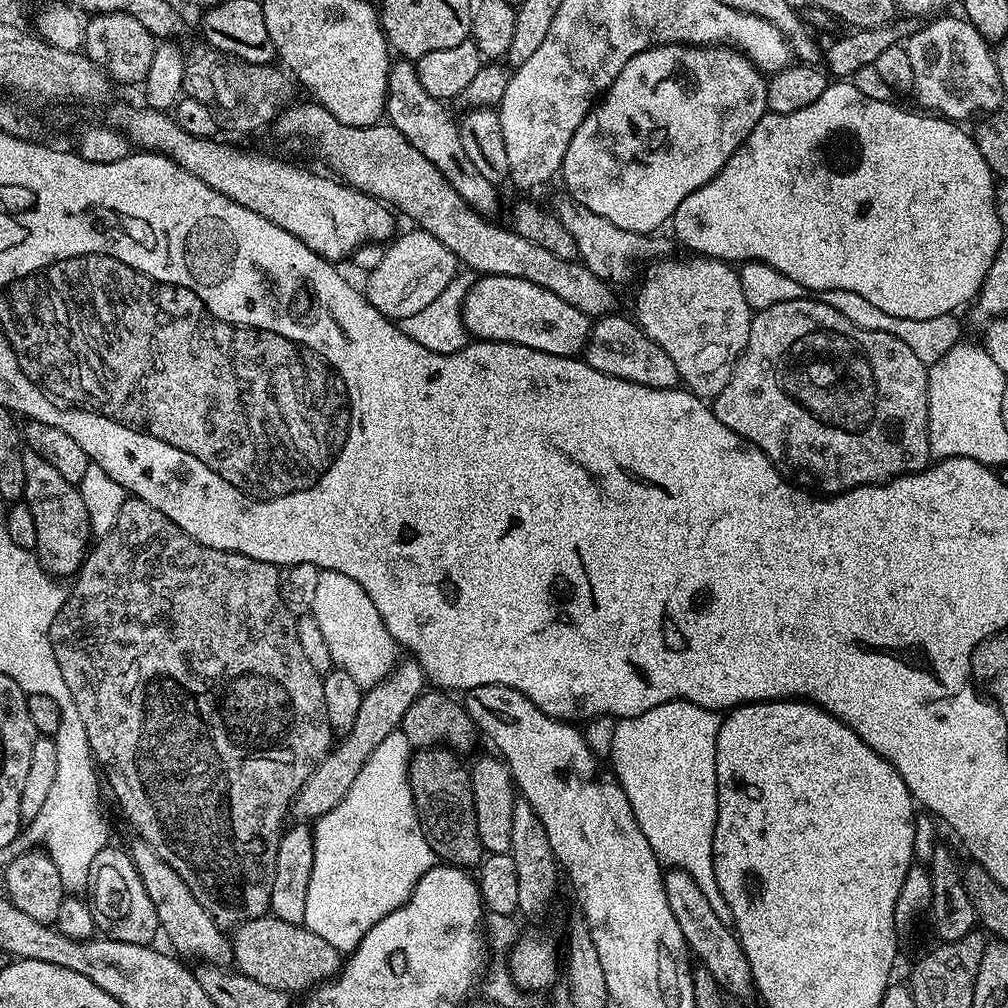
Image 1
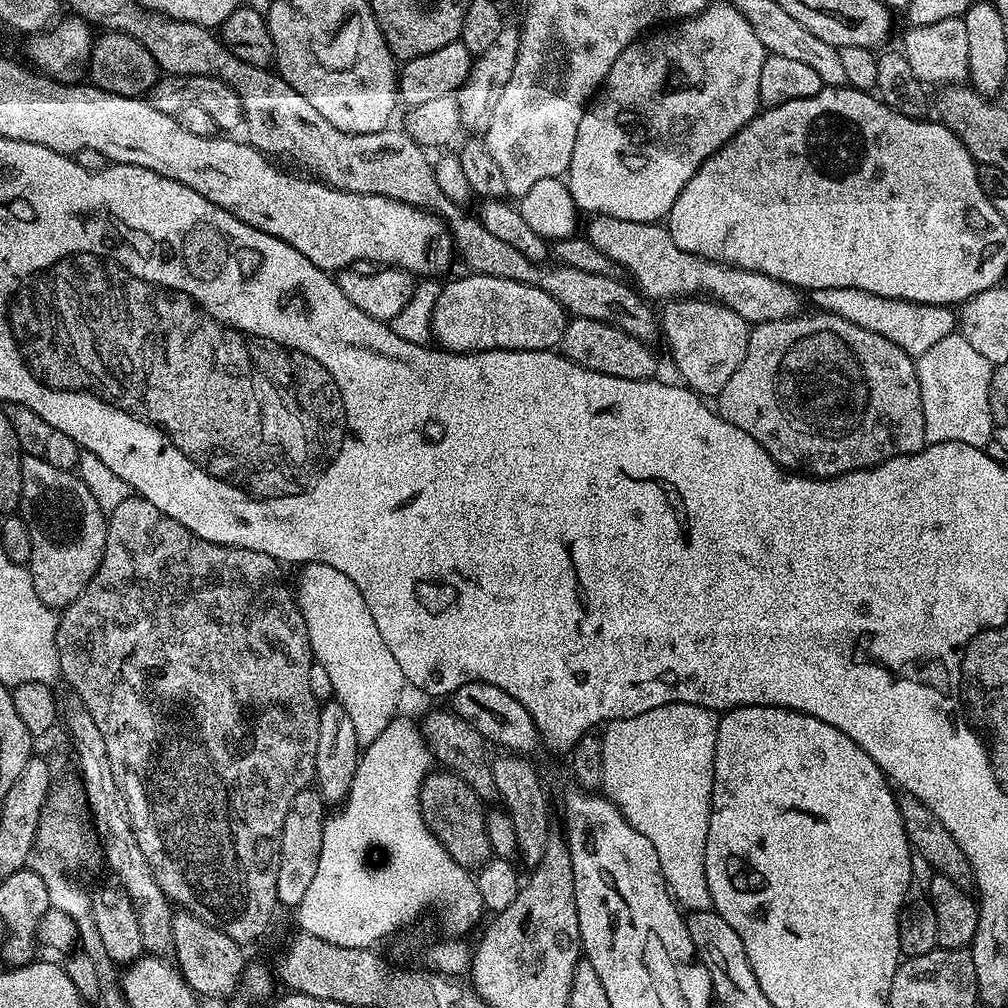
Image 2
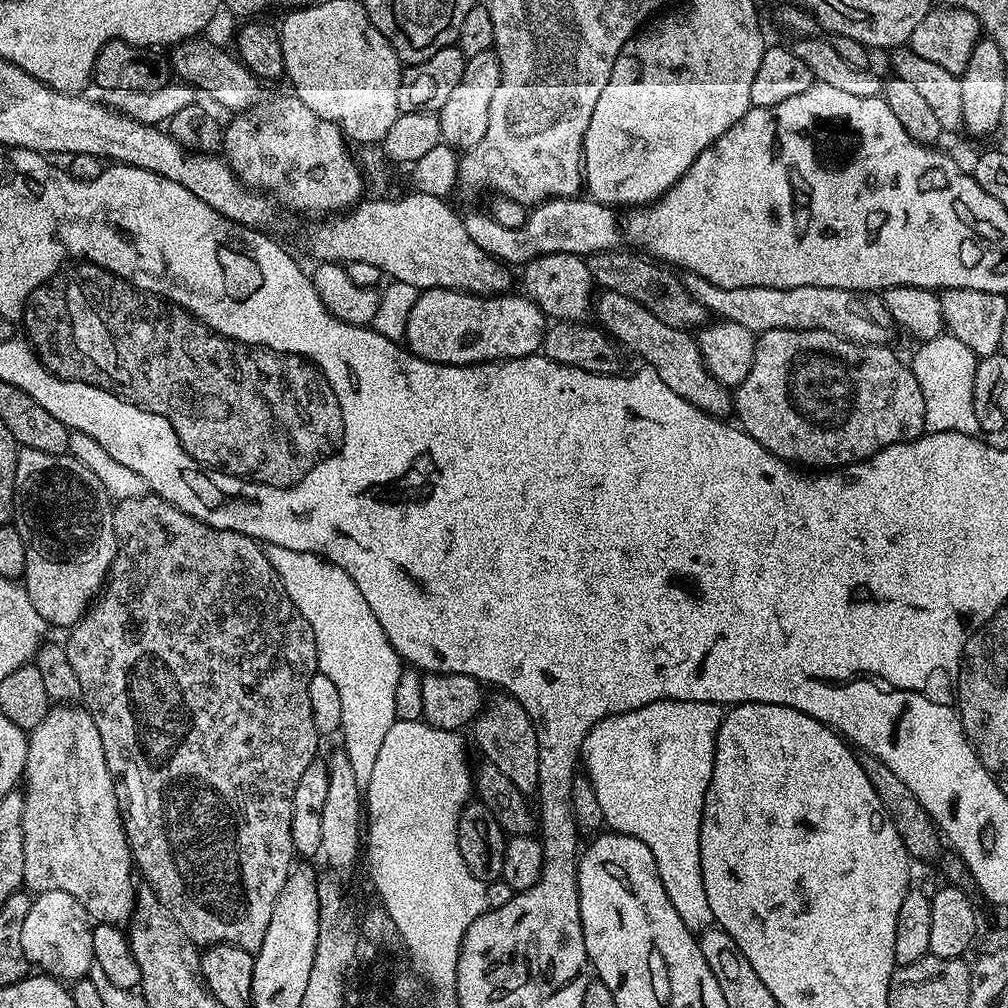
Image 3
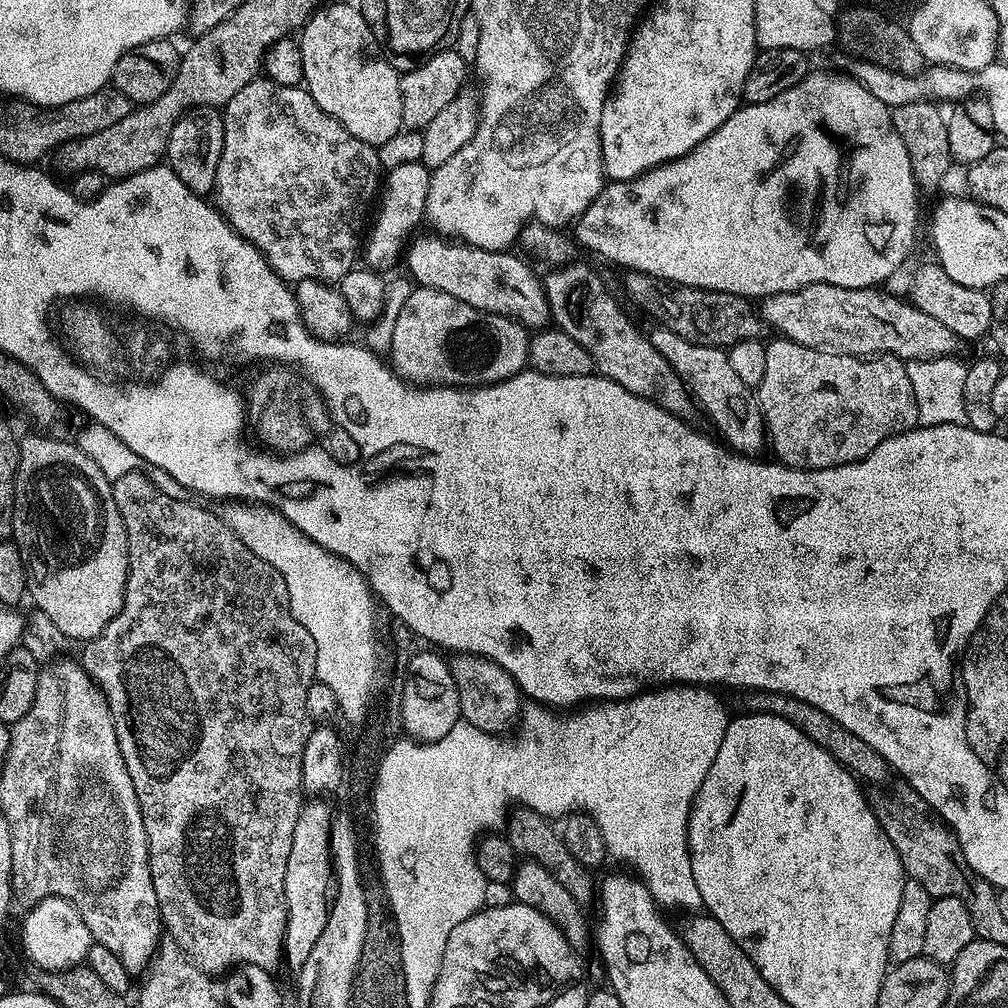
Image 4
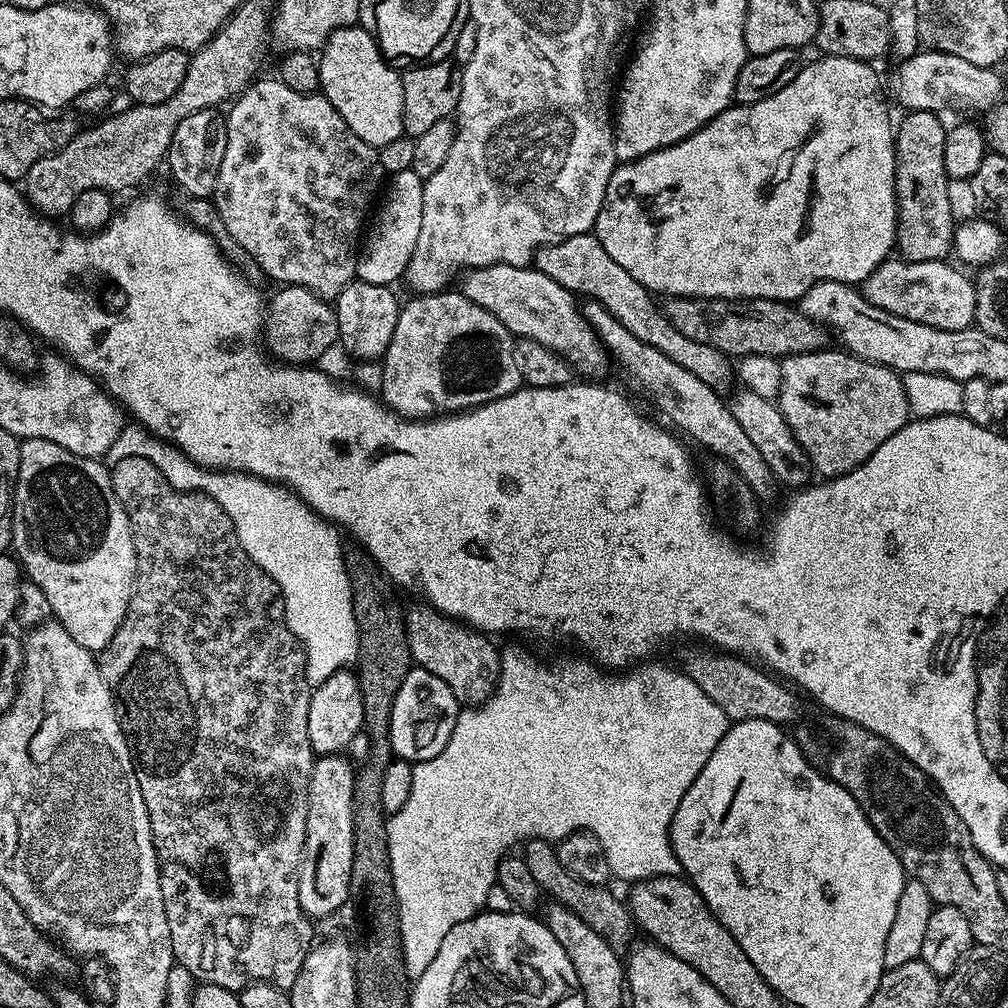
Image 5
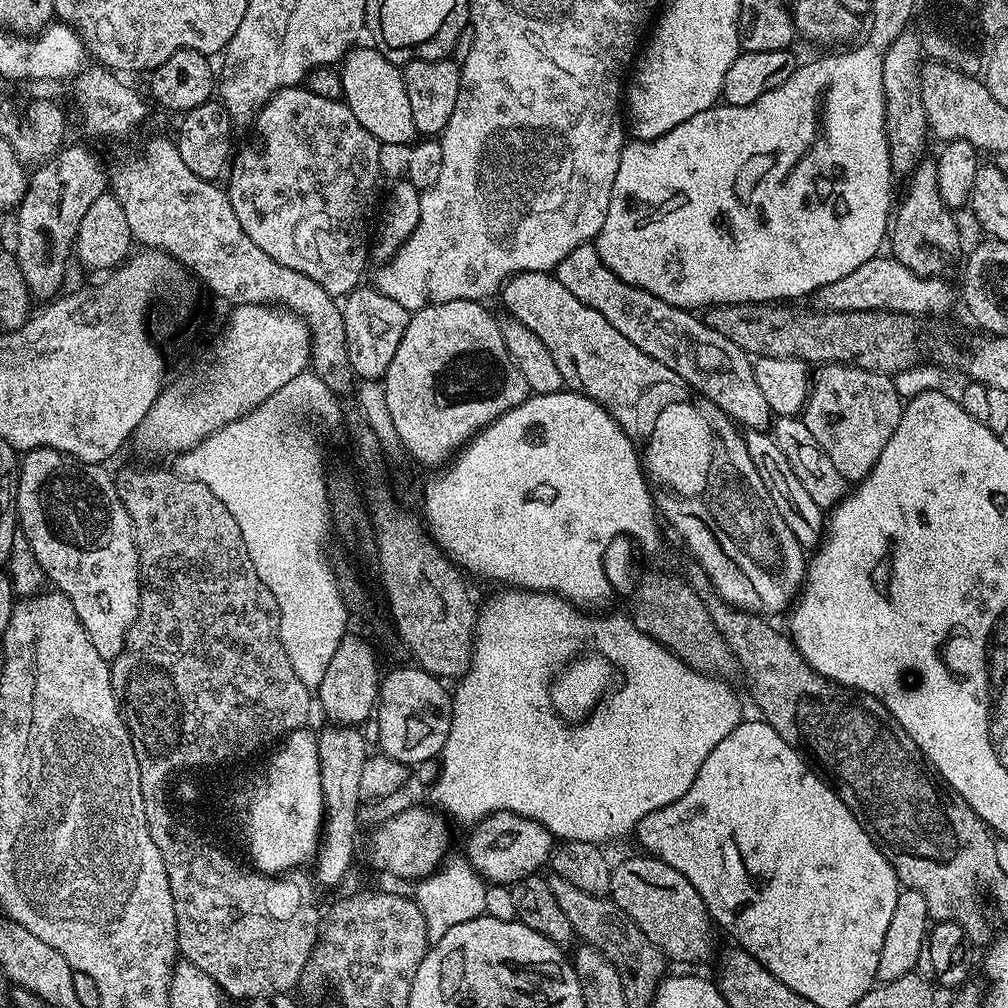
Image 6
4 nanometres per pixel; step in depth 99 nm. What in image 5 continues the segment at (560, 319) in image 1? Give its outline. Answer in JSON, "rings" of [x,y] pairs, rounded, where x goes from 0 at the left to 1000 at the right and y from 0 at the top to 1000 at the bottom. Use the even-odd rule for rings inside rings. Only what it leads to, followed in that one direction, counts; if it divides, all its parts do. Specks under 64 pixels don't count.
{"rings":[[[455,288],[413,292],[408,296],[410,298],[406,302],[402,301],[398,305],[395,312],[395,323],[391,323],[391,335],[387,335],[387,343],[382,347],[379,354],[381,367],[379,397],[388,408],[396,409],[402,415],[429,415],[434,411],[451,411],[465,405],[473,405],[475,401],[490,399],[494,395],[502,395],[516,386],[518,378],[514,371],[514,359],[512,358],[512,337],[508,329],[502,327],[502,323],[498,323],[498,319],[494,319],[494,315],[490,315],[490,312],[486,312],[486,308],[478,308],[478,304],[466,300],[466,296],[462,296],[459,290]]]}

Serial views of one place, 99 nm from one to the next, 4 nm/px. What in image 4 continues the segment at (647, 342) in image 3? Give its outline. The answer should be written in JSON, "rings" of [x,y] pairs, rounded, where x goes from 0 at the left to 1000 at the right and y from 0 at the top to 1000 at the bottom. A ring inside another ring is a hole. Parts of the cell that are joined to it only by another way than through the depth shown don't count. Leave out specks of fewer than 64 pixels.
{"rings":[[[648,325],[648,329],[645,329],[647,342],[657,350],[661,359],[665,359],[692,405],[706,416],[711,427],[715,429],[713,432],[717,439],[735,452],[753,453],[757,449],[754,447],[760,444],[758,413],[754,409],[754,402],[750,400],[747,386],[740,379],[736,379],[728,363],[724,363],[721,348],[708,343],[689,341],[669,331],[663,325]]]}

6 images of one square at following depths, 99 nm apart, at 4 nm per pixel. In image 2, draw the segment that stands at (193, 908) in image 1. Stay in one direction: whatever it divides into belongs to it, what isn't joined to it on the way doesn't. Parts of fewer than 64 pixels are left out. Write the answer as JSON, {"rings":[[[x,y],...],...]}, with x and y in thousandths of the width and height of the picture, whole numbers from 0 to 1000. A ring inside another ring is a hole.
{"rings":[[[182,903],[176,904],[171,911],[171,940],[173,945],[175,944],[175,949],[173,949],[175,959],[179,961],[183,973],[193,982],[195,988],[199,990],[226,988],[230,983],[235,983],[238,980],[238,971],[244,959],[244,951],[242,952],[243,941],[236,935],[232,935],[232,931],[228,931],[220,923],[200,915],[200,911]]]}

